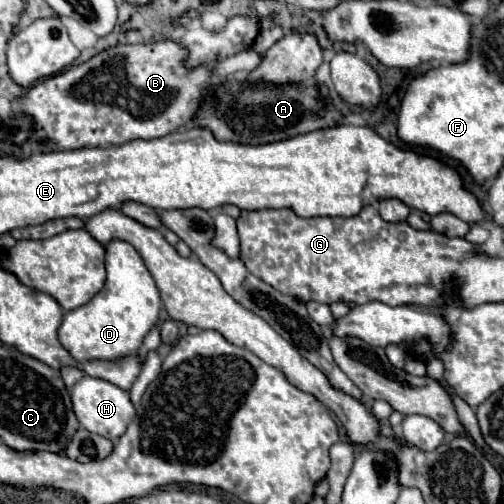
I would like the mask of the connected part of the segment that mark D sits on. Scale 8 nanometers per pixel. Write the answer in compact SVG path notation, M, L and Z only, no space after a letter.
M111 240L105 244L107 280L103 290L87 304L67 312L59 326L61 346L77 360L113 360L135 354L145 334L157 324L161 298L153 284L151 272L145 268L139 252L125 240Z

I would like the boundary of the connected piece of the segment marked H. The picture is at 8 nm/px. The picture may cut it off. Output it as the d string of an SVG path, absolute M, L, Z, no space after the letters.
M83 376L71 388L71 402L73 402L73 412L79 420L79 424L83 428L87 428L89 432L105 436L109 440L117 440L125 432L131 418L135 416L135 408L129 398L129 392L117 388L115 384L111 384L107 380L99 380L99 378L91 378L91 376Z

